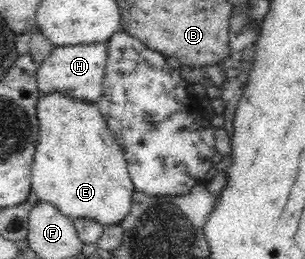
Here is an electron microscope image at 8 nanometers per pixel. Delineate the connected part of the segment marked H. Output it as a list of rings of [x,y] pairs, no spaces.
[[[107,42],[55,46],[51,53],[38,65],[36,76],[39,93],[63,90],[67,94],[73,94],[73,97],[96,103],[102,94],[106,65]]]

